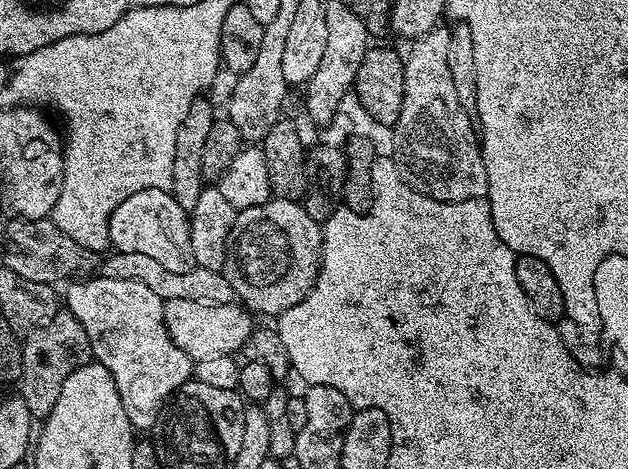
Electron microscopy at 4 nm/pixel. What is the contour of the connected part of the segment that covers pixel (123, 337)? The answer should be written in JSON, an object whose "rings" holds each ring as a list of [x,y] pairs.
{"rings":[[[94,276],[86,282],[70,281],[63,298],[72,303],[73,310],[77,311],[78,318],[85,322],[91,340],[93,361],[103,364],[107,372],[111,372],[111,380],[115,380],[115,388],[119,388],[119,400],[123,400],[123,412],[127,412],[127,420],[131,420],[134,431],[149,430],[158,425],[159,419],[174,392],[190,381],[193,373],[194,359],[183,352],[171,340],[165,327],[165,302],[147,284],[139,284],[139,280],[115,280]]]}

